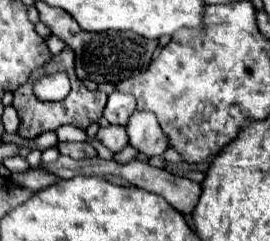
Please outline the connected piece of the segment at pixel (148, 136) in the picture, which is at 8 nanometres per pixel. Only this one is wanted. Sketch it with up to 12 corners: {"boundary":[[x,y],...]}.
{"boundary":[[135,111],[127,123],[129,145],[147,157],[167,149],[151,113]]}

